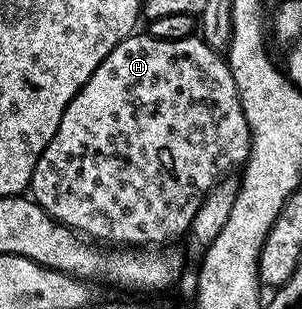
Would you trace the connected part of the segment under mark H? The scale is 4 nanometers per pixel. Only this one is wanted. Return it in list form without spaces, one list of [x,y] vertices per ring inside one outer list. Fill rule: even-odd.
[[[134,33],[127,36],[105,60],[91,73],[91,77],[79,89],[79,93],[67,105],[63,113],[63,121],[59,121],[59,129],[55,129],[55,137],[43,149],[39,161],[35,165],[33,180],[29,182],[28,190],[31,197],[48,213],[51,218],[70,227],[78,235],[96,241],[101,245],[116,245],[121,249],[157,249],[169,245],[172,239],[186,234],[201,202],[206,195],[226,178],[232,167],[240,168],[243,157],[249,153],[249,126],[247,117],[243,117],[243,105],[239,97],[239,89],[235,89],[235,77],[231,77],[226,56],[208,47],[204,39],[190,37],[183,41],[159,41],[152,39],[147,33]]]

